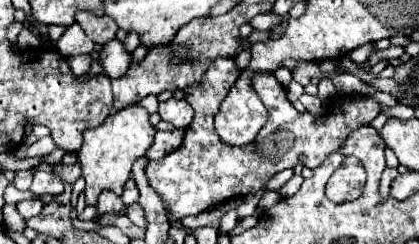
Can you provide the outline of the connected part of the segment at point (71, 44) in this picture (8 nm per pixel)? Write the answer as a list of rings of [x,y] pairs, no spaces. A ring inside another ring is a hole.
[[[73,23],[67,27],[61,39],[55,41],[55,49],[63,57],[71,57],[71,55],[81,55],[81,53],[91,53],[95,49],[95,43],[85,35],[85,31],[81,31],[79,23]]]

